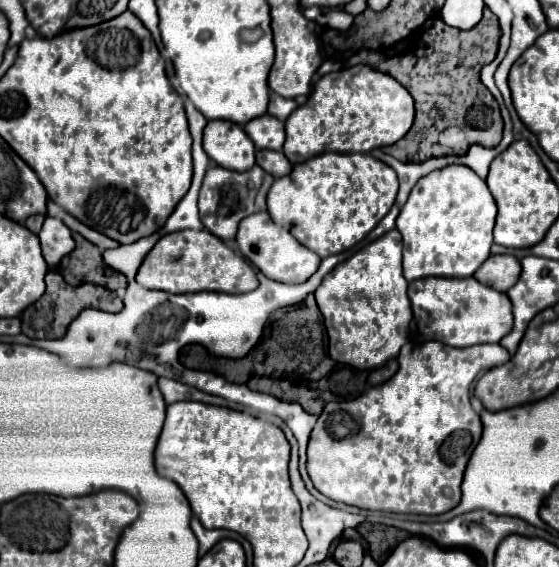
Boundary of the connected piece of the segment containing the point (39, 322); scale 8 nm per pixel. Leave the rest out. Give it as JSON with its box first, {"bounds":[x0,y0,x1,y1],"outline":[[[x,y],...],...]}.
{"bounds":[21,273,123,339],"outline":[[[49,273],[45,277],[47,281],[47,291],[45,295],[31,307],[27,307],[21,313],[21,321],[23,321],[23,333],[27,337],[35,337],[35,339],[61,339],[69,327],[69,323],[79,315],[81,309],[99,309],[99,311],[107,311],[107,313],[119,313],[123,309],[123,301],[117,297],[115,291],[109,291],[105,287],[93,285],[93,283],[85,283],[79,287],[71,287],[65,283],[65,279],[59,273]]]}

